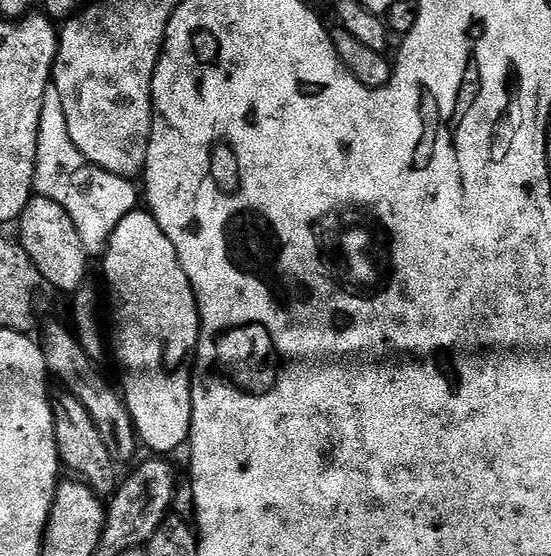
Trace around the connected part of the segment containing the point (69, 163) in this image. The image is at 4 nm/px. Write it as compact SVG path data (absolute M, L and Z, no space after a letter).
M43 118L39 122L39 144L34 161L34 188L43 201L57 204L68 216L70 223L78 220L75 231L82 228L78 236L86 246L91 246L109 231L110 225L119 216L135 211L134 192L125 175L117 172L106 172L89 164L78 153L66 137L66 127L61 119Z

